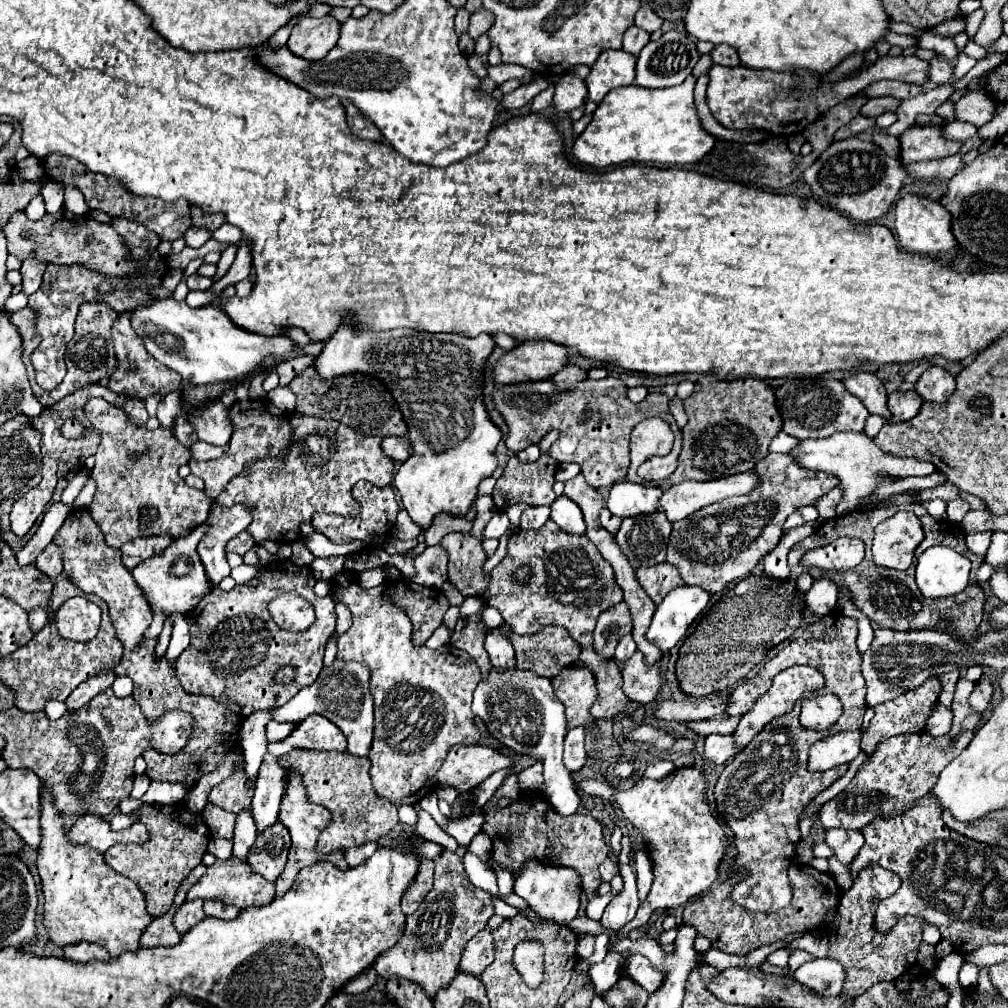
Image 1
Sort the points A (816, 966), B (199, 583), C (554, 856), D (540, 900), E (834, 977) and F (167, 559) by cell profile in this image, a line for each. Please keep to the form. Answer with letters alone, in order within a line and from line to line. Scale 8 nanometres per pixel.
A E
B F
C
D

